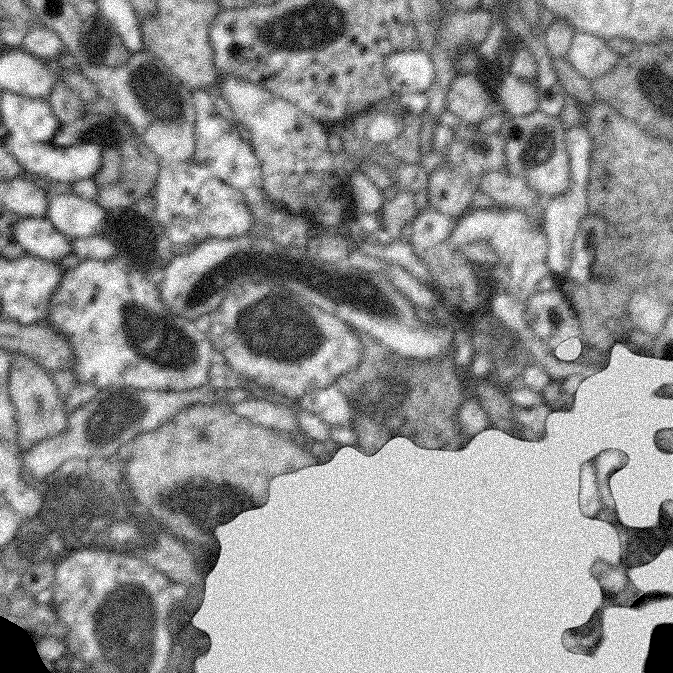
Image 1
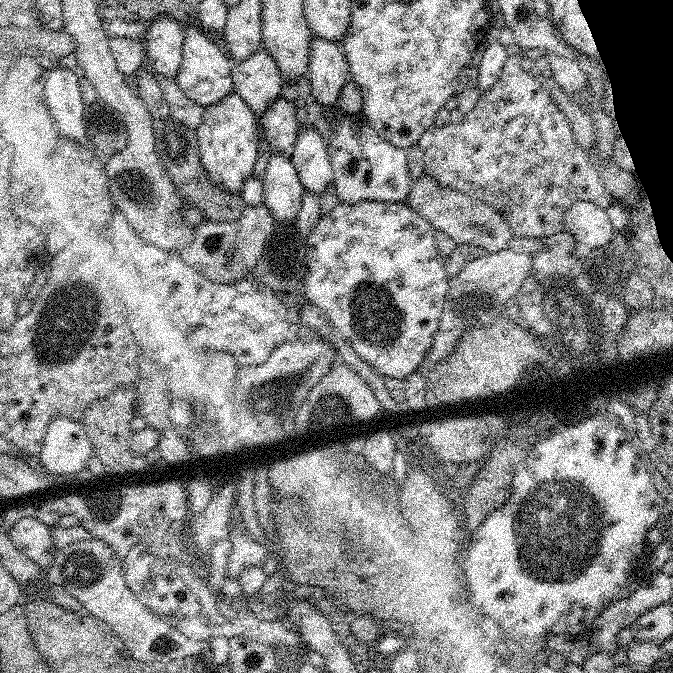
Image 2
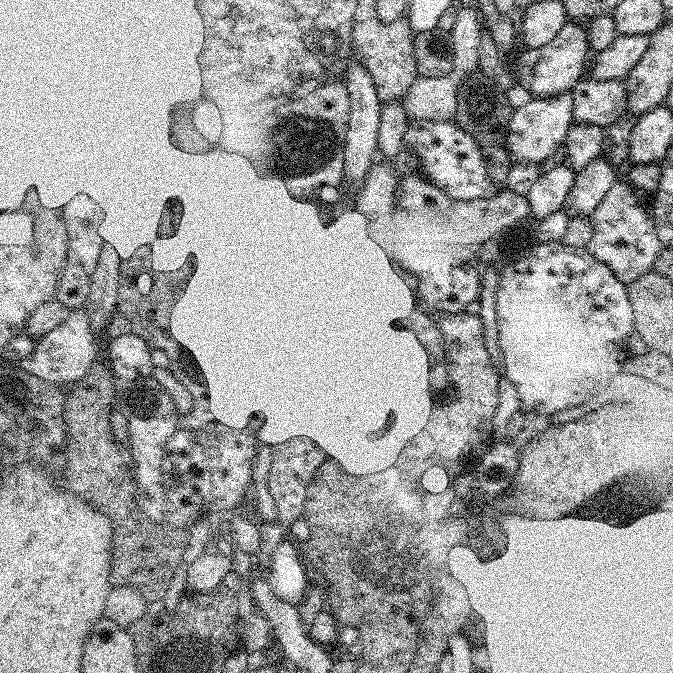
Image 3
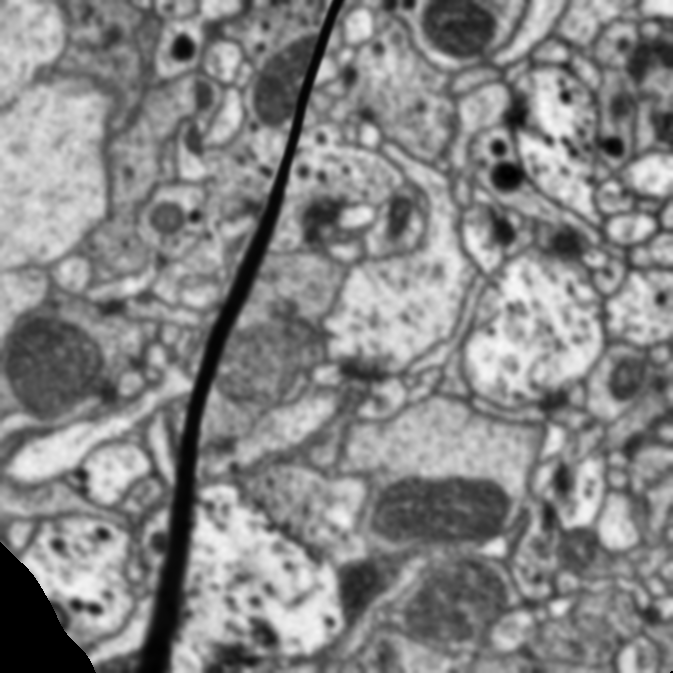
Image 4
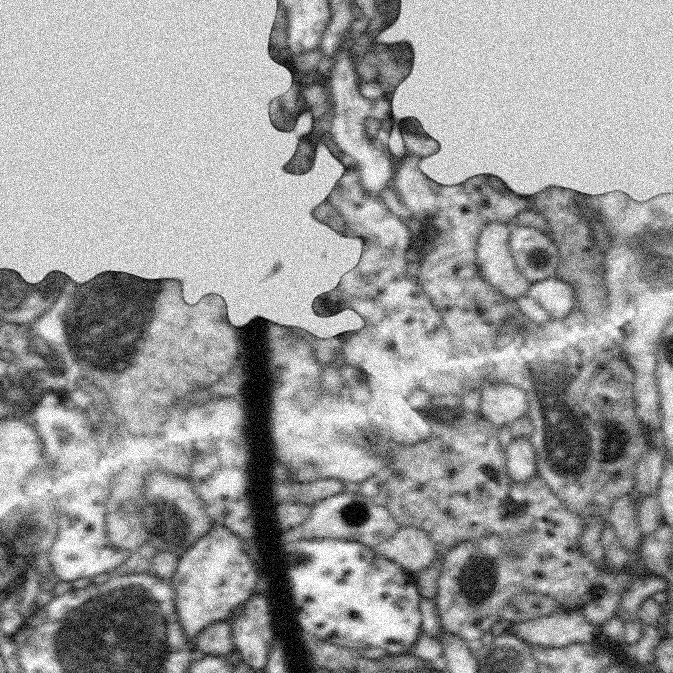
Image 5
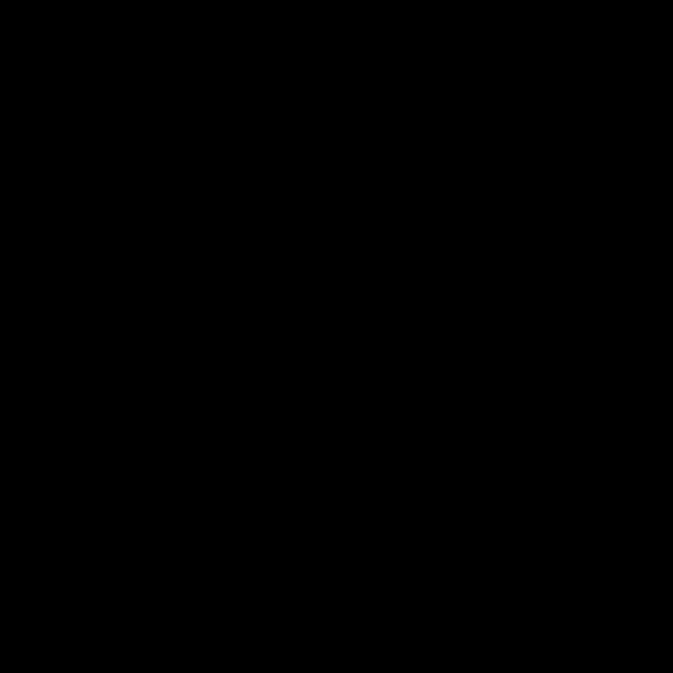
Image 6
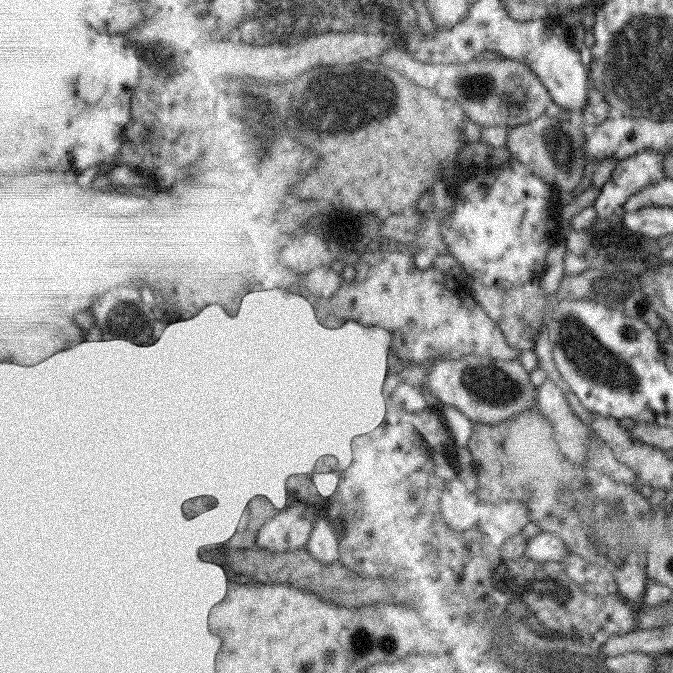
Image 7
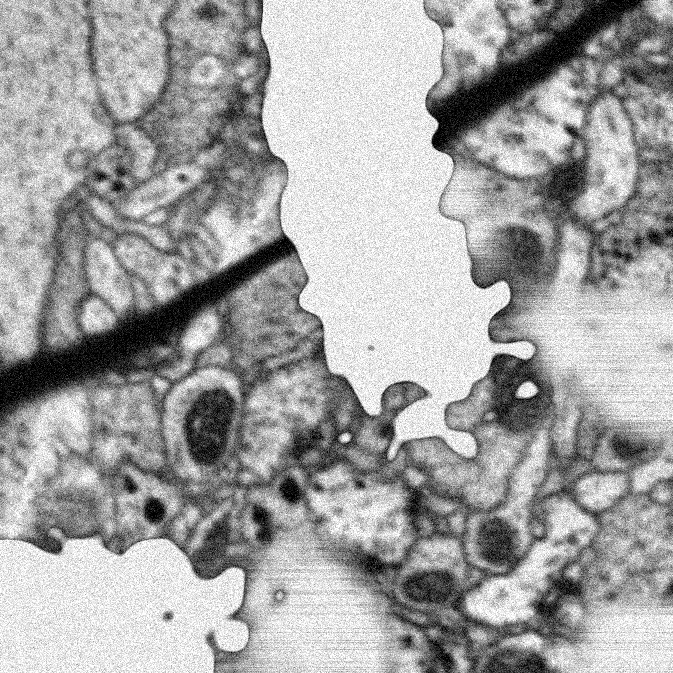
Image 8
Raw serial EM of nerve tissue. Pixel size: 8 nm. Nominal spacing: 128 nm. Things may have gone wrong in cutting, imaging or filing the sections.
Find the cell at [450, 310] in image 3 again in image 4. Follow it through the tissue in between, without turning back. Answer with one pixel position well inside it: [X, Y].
[484, 229]

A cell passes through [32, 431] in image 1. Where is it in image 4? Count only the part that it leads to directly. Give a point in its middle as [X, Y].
[624, 373]

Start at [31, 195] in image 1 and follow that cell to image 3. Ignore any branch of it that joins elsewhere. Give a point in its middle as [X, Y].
[583, 142]

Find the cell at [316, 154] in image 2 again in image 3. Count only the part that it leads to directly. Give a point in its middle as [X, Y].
[588, 185]

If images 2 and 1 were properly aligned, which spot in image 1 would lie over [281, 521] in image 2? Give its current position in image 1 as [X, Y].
[403, 309]

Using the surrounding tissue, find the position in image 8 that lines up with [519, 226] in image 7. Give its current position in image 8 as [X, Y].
[368, 526]

